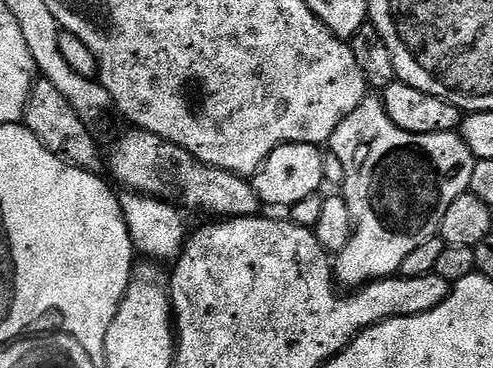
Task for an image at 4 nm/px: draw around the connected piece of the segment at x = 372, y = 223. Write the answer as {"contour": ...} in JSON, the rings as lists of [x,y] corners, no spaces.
{"contour":[[[364,98],[337,126],[329,141],[329,151],[341,158],[345,166],[345,182],[341,194],[353,214],[353,234],[349,246],[333,260],[333,276],[344,289],[354,290],[371,284],[374,280],[385,280],[398,273],[401,262],[417,246],[429,242],[439,235],[439,227],[445,218],[445,210],[467,193],[473,178],[473,166],[477,157],[469,150],[459,132],[441,134],[409,134],[401,126],[393,126],[389,114],[385,114],[382,99]]]}

